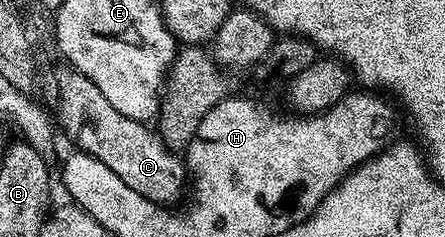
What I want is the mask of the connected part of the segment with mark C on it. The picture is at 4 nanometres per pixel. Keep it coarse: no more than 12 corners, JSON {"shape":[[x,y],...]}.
{"shape":[[81,71],[56,75],[59,130],[134,193],[176,205],[186,163]]}

